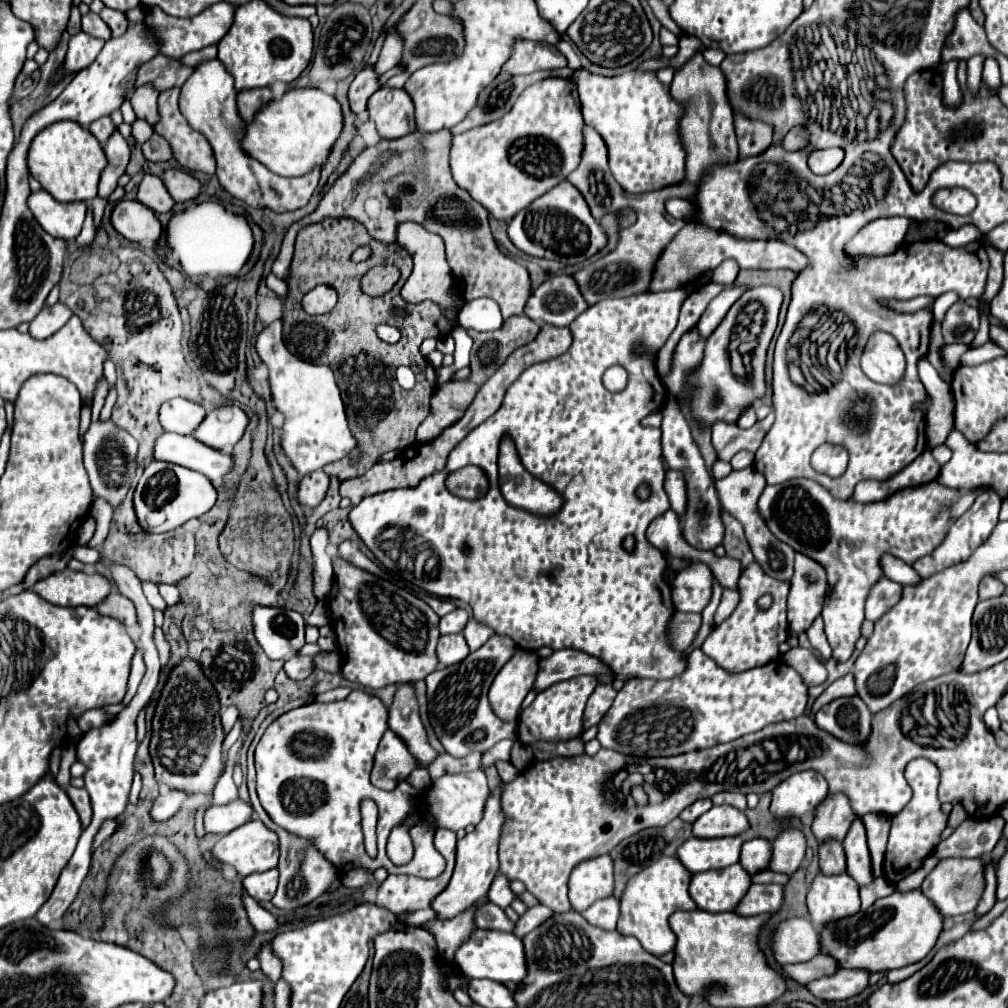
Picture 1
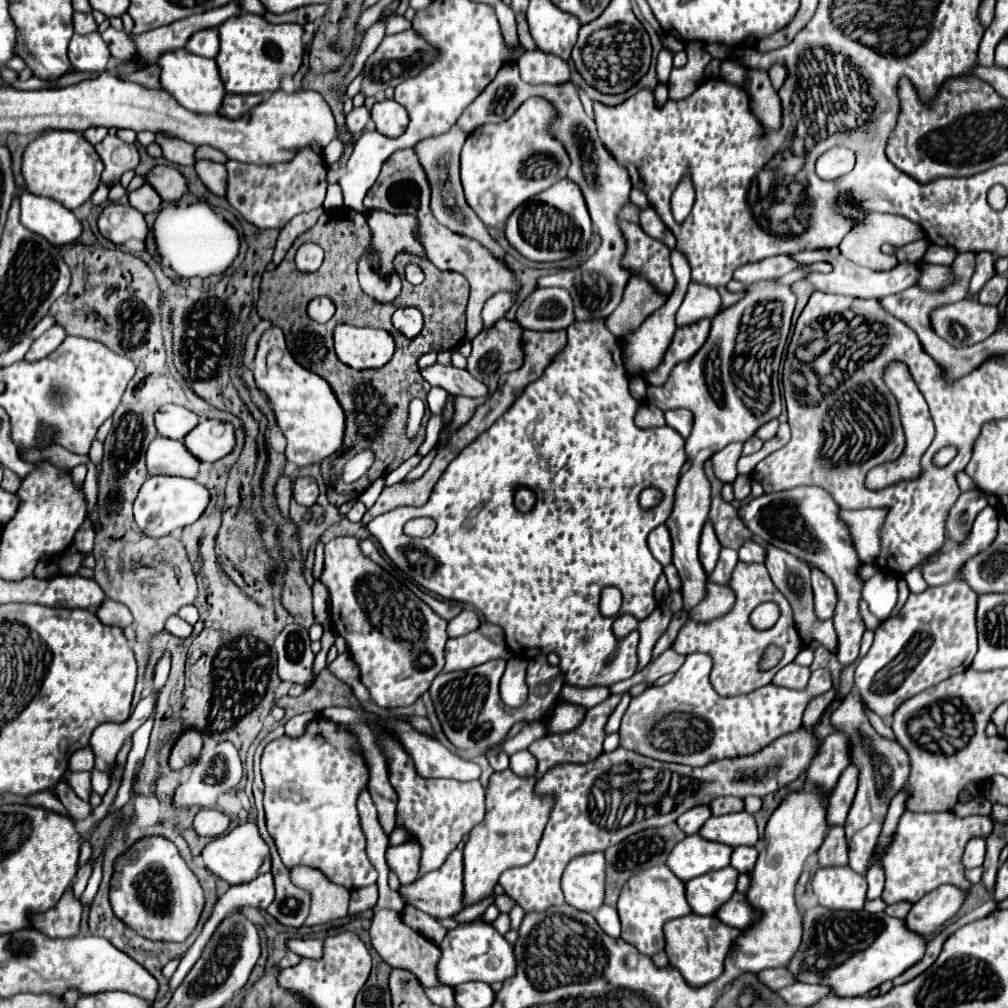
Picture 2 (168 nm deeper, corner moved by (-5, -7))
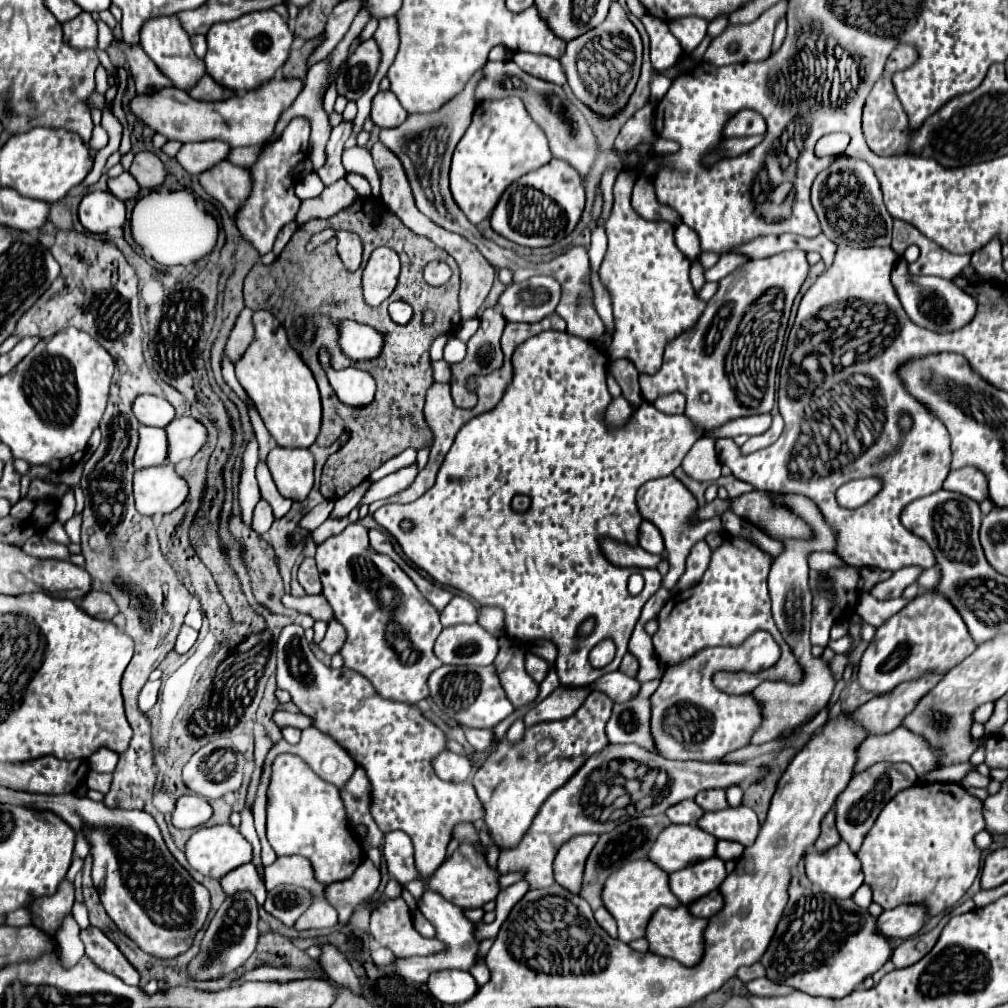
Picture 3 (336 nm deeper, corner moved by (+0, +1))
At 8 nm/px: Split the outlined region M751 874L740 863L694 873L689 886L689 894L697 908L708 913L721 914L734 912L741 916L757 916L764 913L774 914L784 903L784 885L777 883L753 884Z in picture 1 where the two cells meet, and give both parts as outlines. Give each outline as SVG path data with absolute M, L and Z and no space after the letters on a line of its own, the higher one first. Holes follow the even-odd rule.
M740 863L694 873L689 894L702 911L714 914L734 912L753 884L751 876Z
M777 883L751 884L734 913L741 916L757 916L764 913L774 914L784 903L784 885Z

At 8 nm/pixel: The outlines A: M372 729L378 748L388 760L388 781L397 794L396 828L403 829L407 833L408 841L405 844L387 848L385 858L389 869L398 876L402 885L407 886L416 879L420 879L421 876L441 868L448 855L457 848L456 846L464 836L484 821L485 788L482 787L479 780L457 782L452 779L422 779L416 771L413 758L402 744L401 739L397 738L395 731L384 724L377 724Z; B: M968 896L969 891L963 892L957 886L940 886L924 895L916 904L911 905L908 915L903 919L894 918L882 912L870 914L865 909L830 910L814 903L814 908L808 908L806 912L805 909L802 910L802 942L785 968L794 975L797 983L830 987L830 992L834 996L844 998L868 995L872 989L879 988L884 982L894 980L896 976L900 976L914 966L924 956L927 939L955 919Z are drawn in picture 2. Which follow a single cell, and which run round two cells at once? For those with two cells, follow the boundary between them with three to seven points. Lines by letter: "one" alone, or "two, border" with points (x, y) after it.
A: two, border (408, 842), (414, 842), (420, 848), (417, 878)
B: two, border (903, 918), (903, 922), (912, 931), (926, 939)

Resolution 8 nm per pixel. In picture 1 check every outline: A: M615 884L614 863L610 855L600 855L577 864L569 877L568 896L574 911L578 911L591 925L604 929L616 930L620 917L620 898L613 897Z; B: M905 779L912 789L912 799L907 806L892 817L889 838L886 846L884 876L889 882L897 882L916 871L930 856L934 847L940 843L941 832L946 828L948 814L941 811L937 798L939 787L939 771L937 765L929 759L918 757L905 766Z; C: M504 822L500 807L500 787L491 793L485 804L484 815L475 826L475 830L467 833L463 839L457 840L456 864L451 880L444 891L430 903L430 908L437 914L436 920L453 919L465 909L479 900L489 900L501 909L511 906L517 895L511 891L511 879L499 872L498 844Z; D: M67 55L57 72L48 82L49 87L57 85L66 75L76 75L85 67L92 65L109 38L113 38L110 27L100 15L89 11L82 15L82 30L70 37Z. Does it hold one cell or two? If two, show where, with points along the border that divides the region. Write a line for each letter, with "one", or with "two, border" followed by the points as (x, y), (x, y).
A: two, border (612, 896), (596, 900), (580, 914)
B: one
C: two, border (498, 871), (490, 883), (485, 898)
D: two, border (81, 30), (93, 36), (105, 41)

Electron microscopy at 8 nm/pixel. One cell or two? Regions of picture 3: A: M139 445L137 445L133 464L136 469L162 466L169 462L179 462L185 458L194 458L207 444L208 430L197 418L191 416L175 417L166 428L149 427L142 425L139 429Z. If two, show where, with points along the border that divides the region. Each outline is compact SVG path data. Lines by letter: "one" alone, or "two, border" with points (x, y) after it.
A: two, border (164, 428), (167, 435), (169, 455)

